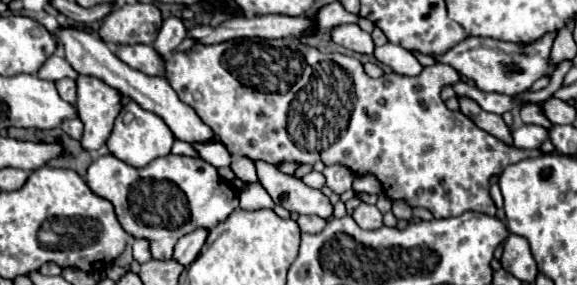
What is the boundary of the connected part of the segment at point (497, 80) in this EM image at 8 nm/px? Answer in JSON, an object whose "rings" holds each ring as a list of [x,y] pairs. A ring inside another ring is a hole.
{"rings":[[[555,32],[547,33],[543,36],[543,40],[537,40],[531,46],[519,46],[519,44],[503,42],[495,38],[471,36],[459,42],[455,48],[451,48],[447,54],[435,56],[435,60],[451,64],[459,74],[471,78],[477,84],[477,88],[485,92],[499,92],[499,94],[515,96],[523,90],[529,90],[537,78],[545,74],[553,74],[553,66],[549,66],[547,60],[549,60],[549,52],[556,36]]]}

